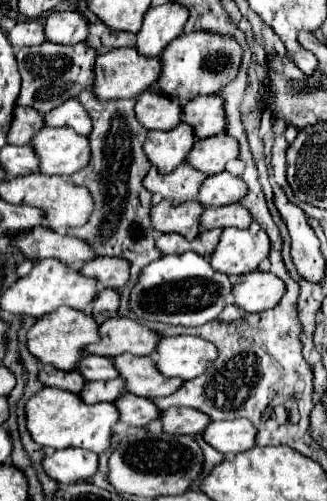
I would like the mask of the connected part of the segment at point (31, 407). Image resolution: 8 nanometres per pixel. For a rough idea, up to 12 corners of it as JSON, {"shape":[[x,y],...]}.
{"shape":[[43,388],[25,402],[43,448],[109,448],[119,412]]}

